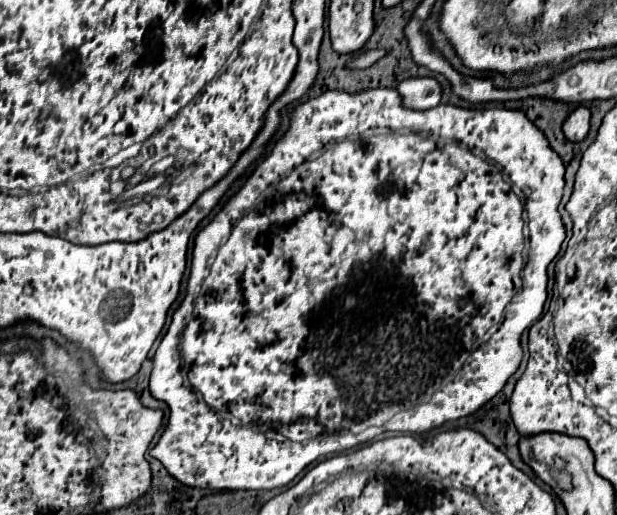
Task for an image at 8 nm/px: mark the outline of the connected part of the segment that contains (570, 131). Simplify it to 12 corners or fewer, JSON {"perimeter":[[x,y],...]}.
{"perimeter":[[578,106],[564,120],[568,140],[584,140],[590,110]]}

